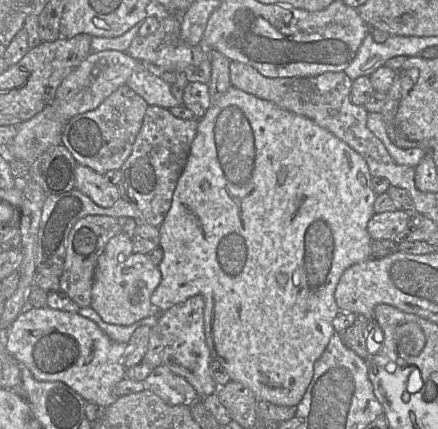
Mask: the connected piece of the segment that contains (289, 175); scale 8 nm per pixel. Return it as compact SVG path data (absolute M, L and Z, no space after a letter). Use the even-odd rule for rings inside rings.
M231 85L218 100L211 102L205 115L199 119L197 134L173 193L171 207L159 227L159 246L163 250L163 259L158 267L162 278L151 296L154 312L165 312L193 296L202 295L205 299L205 339L212 360L223 366L231 381L247 386L258 401L279 406L297 406L312 380L315 362L335 333L332 321L340 310L334 292L340 277L352 265L372 258L372 239L367 231L367 223L375 214L373 204L377 195L372 189L371 178L363 157L328 130L305 116L284 110Z

